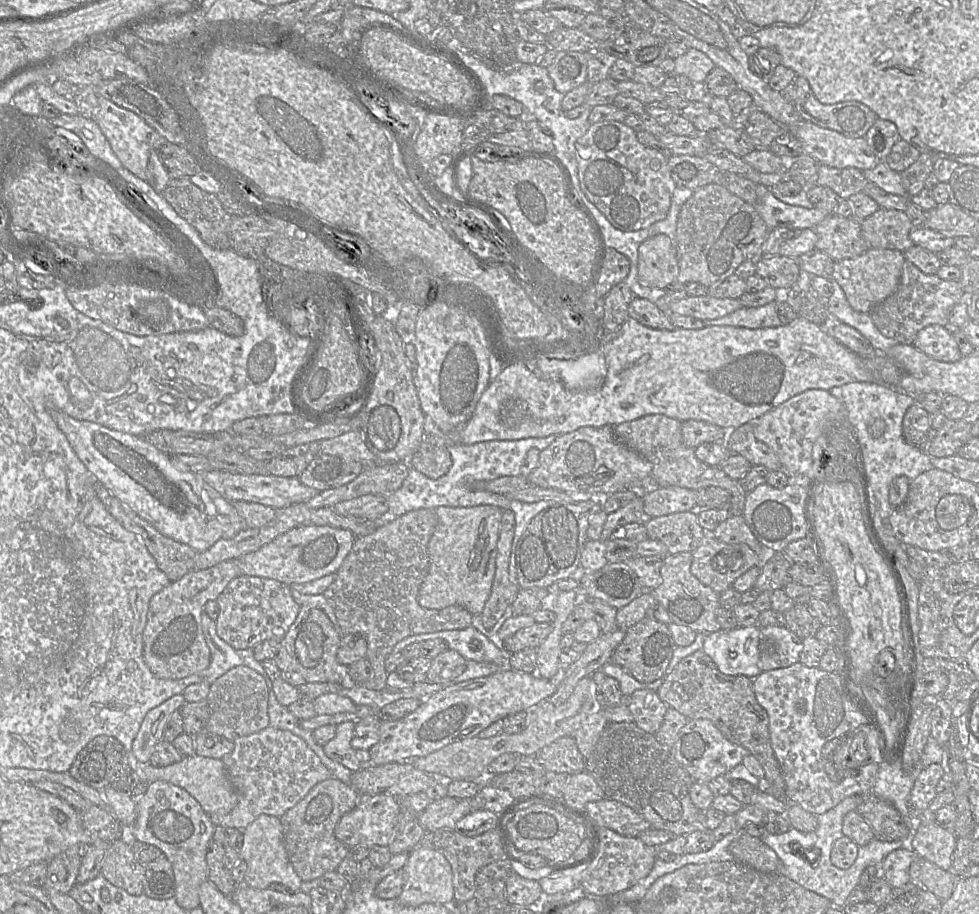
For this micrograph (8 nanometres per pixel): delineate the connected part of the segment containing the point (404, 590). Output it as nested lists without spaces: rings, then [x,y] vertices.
[[[422,508],[410,511],[366,536],[355,538],[352,548],[336,571],[334,582],[323,595],[333,608],[343,634],[360,634],[367,641],[366,657],[373,668],[373,675],[362,685],[371,690],[387,687],[384,663],[392,648],[402,639],[423,633],[443,630],[459,630],[472,623],[473,615],[458,605],[442,609],[427,609],[418,603],[418,592],[429,569],[428,543],[438,522],[435,509]]]

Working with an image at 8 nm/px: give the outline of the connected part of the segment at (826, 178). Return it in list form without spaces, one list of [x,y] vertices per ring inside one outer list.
[[[820,165],[816,184],[832,189],[842,200],[862,192],[868,184],[863,172],[855,168],[835,169]]]

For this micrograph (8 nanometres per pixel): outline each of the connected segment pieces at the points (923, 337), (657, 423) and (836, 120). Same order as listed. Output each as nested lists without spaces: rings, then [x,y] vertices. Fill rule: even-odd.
[[[930,325],[916,336],[913,346],[929,357],[942,362],[956,362],[962,358],[949,326]]]
[[[650,414],[614,426],[615,437],[652,464],[652,477],[659,487],[679,486],[693,491],[713,486],[728,491],[733,516],[742,516],[747,492],[741,482],[727,476],[720,467],[710,466],[695,455],[695,449],[685,446],[682,422],[662,414]]]
[[[802,76],[794,80],[794,102],[801,117],[822,128],[839,132],[848,138],[865,138],[878,116],[857,101],[823,104],[814,95],[809,82]]]

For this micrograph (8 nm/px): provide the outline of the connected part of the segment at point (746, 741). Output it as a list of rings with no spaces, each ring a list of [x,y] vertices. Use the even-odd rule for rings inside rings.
[[[700,650],[683,658],[657,693],[668,707],[688,719],[710,720],[728,740],[746,748],[761,764],[764,777],[771,785],[770,793],[785,798],[785,781],[771,745],[768,714],[756,700],[752,680],[721,673],[711,658]]]

